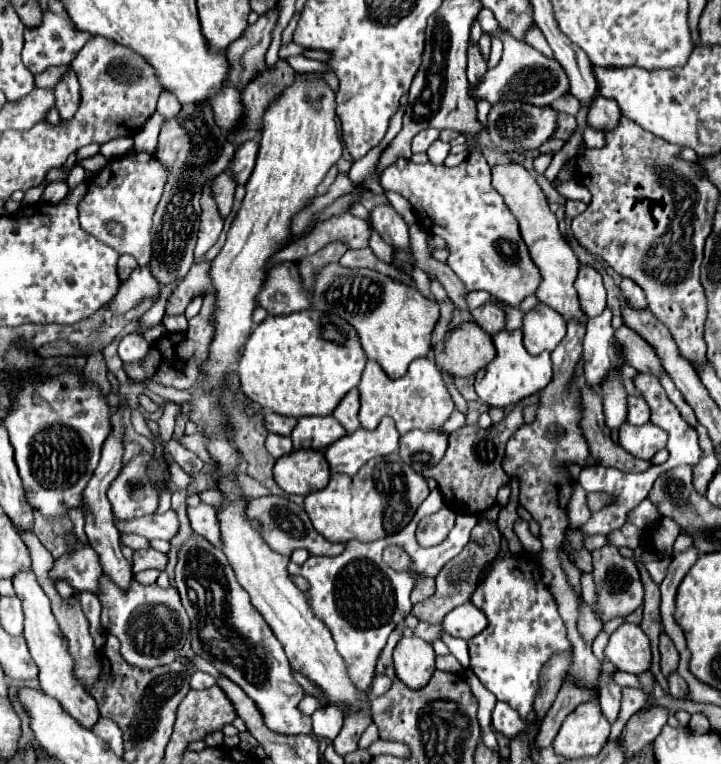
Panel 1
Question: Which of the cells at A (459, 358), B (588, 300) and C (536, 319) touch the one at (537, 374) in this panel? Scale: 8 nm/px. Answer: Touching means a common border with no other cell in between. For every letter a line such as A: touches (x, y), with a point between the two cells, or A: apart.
A: touches (492, 358)
B: apart
C: touches (527, 349)

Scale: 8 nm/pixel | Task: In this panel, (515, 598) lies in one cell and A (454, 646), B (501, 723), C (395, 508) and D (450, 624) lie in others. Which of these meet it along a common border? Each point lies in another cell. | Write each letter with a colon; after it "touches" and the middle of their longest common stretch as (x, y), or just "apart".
A: touches (468, 654)
B: touches (512, 709)
C: apart
D: touches (484, 615)

